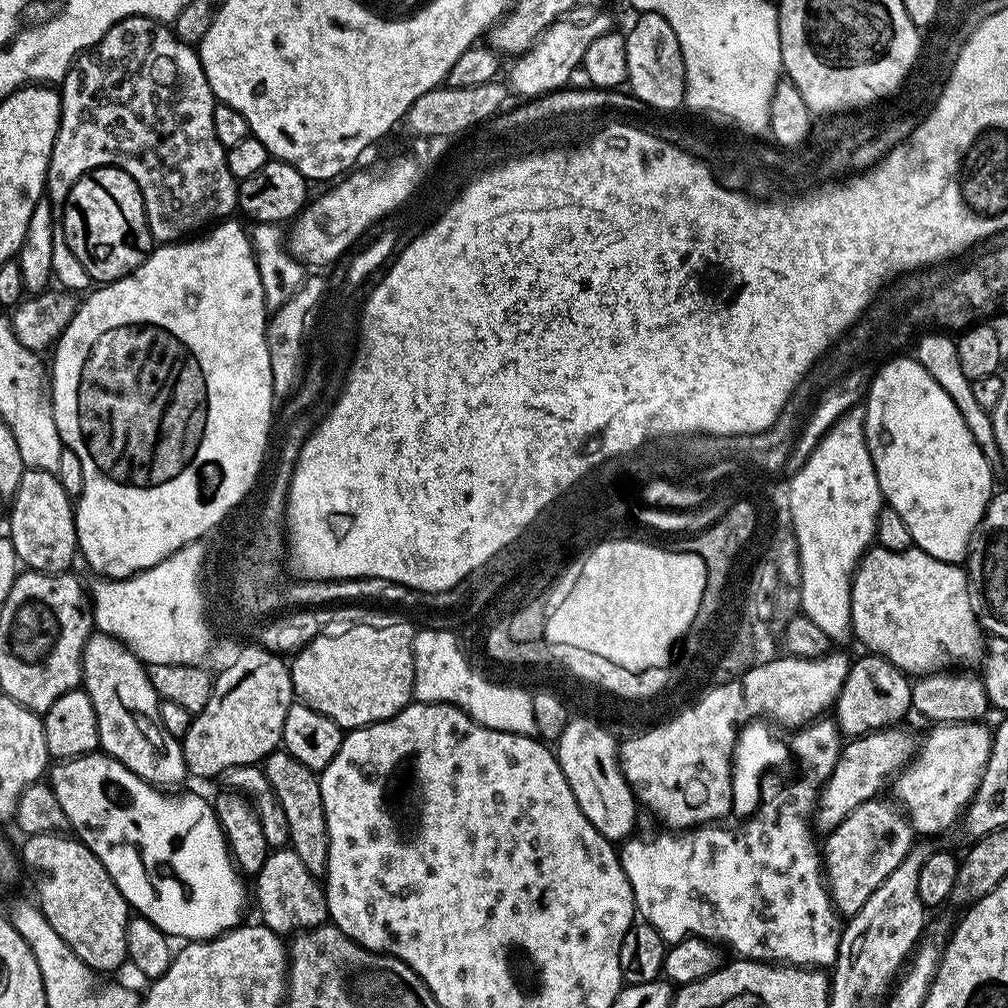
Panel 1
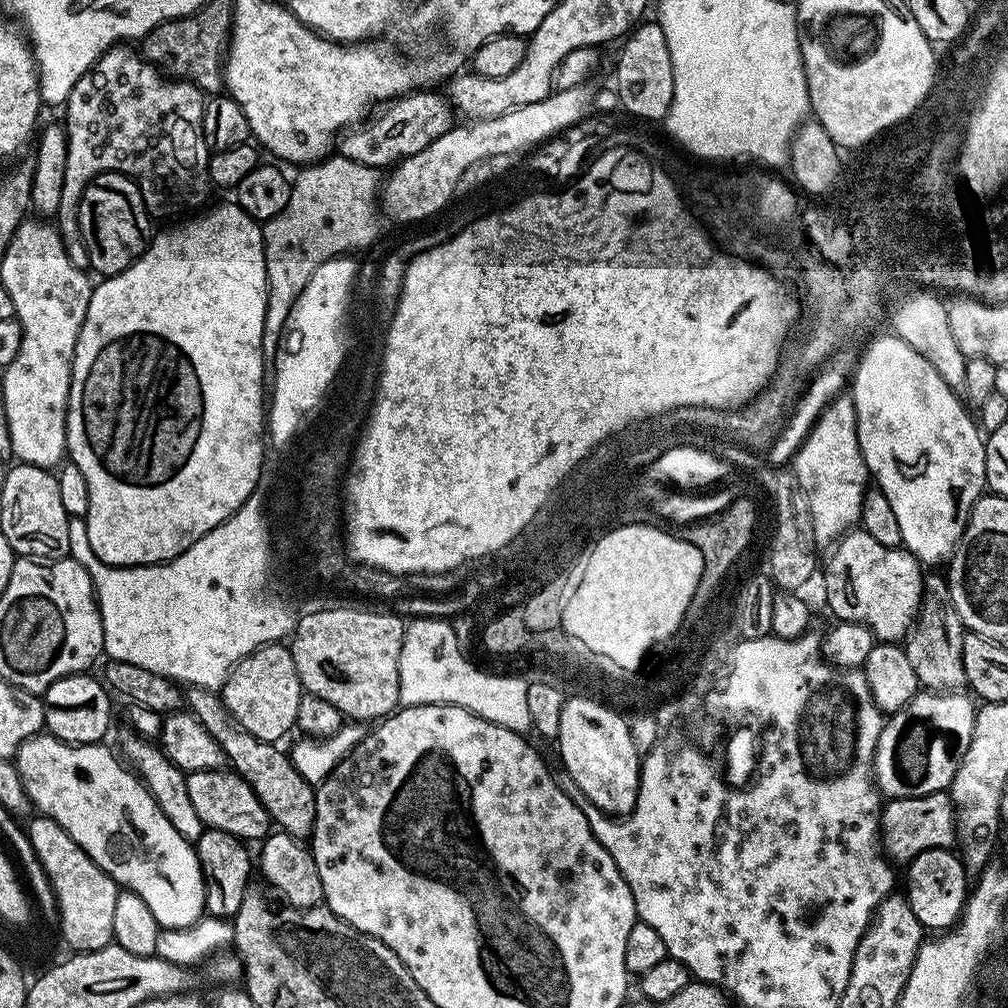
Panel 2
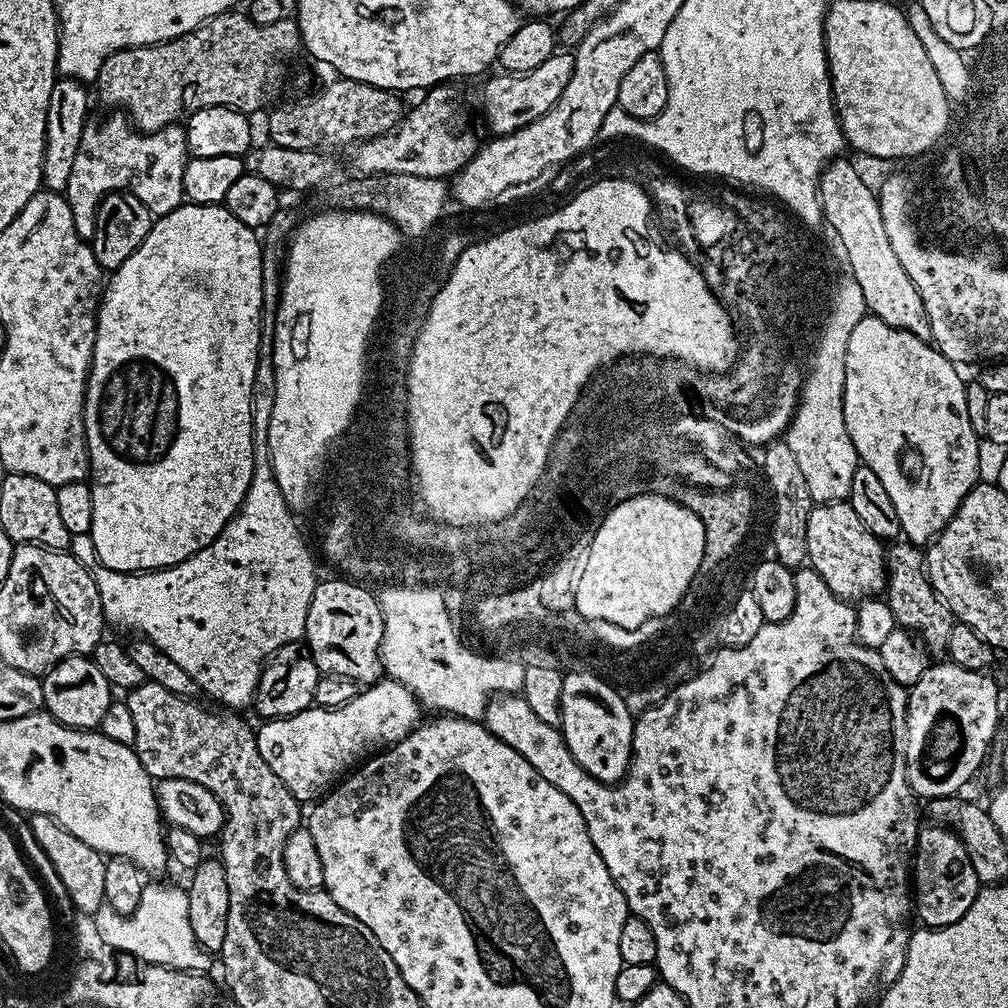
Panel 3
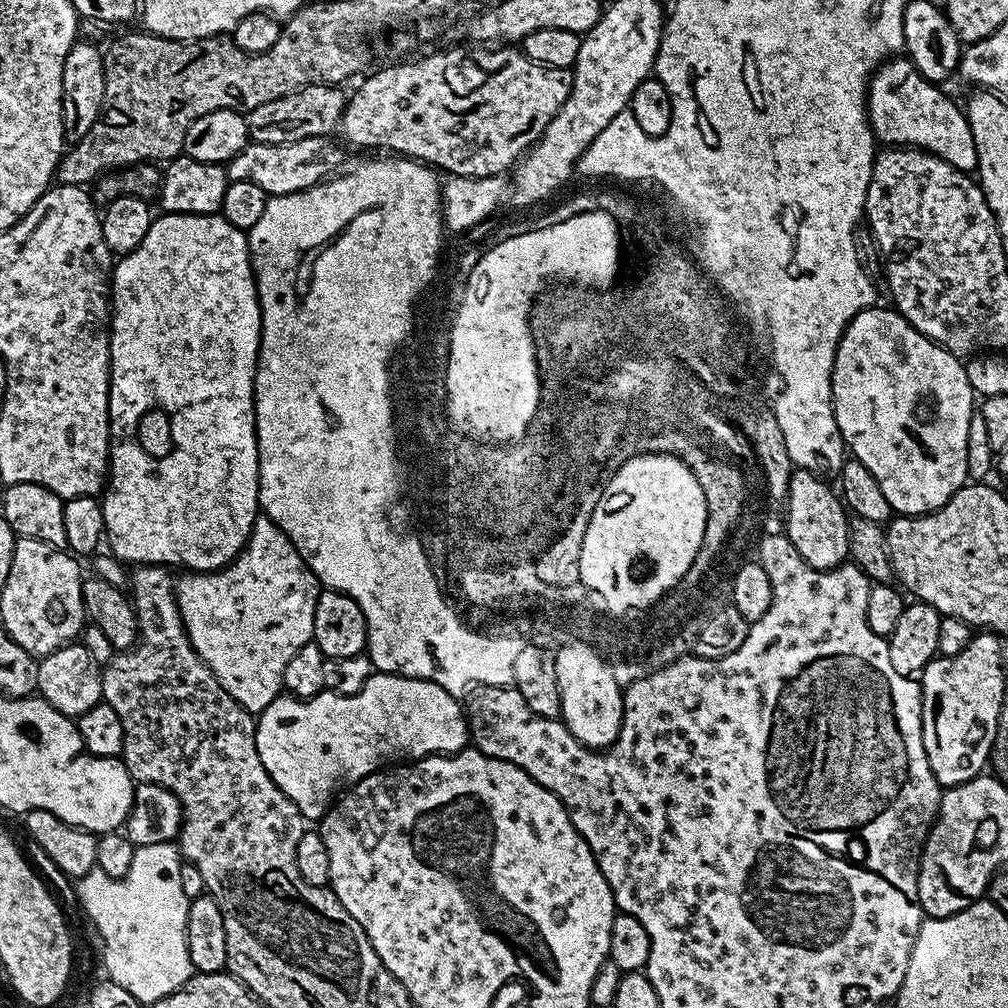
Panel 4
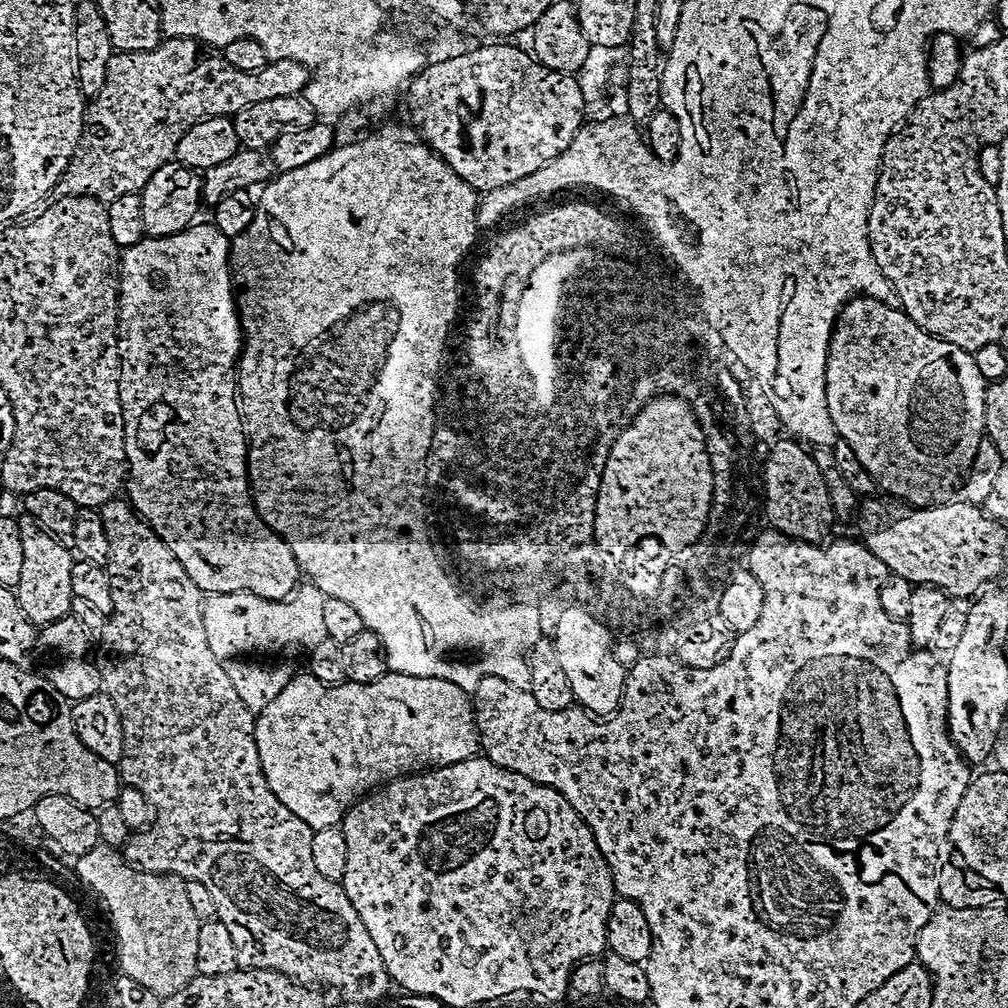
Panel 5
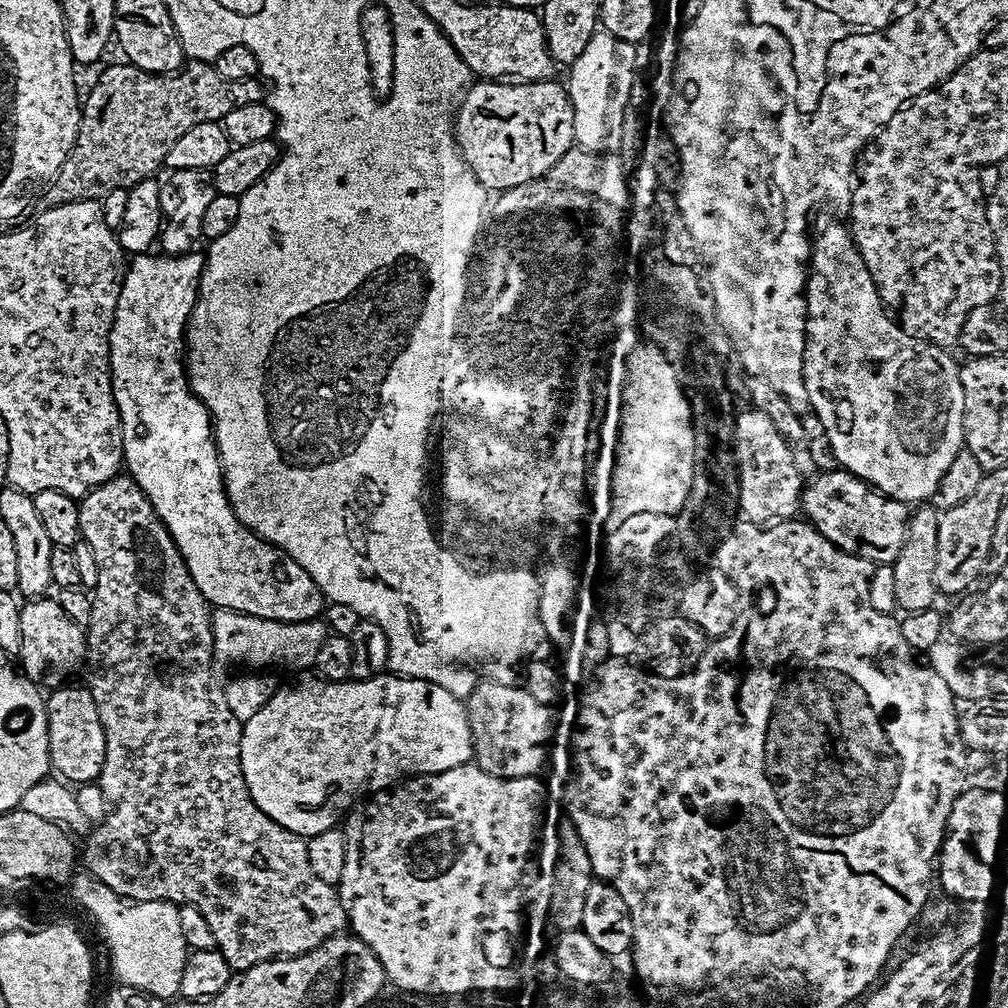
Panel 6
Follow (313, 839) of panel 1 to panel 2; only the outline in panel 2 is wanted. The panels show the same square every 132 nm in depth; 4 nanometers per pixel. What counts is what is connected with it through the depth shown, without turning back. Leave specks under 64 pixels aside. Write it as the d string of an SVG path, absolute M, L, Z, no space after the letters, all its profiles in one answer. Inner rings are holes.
M188 686L183 689L183 693L187 711L196 716L202 726L206 726L210 738L219 742L231 771L241 776L252 787L254 794L268 812L269 821L286 835L301 842L307 841L314 826L316 788L306 778L302 778L302 774L298 774L291 755L285 749L283 752L279 743L254 738L254 734L233 722L230 710L213 689Z

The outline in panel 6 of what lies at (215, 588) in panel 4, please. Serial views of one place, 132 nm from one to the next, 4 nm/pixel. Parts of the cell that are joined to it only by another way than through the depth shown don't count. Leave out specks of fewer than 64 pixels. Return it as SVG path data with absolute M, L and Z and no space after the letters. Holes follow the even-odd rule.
M216 608L212 612L212 658L230 710L240 721L249 720L281 687L283 672L311 669L315 665L318 650L329 635L320 618L287 624Z

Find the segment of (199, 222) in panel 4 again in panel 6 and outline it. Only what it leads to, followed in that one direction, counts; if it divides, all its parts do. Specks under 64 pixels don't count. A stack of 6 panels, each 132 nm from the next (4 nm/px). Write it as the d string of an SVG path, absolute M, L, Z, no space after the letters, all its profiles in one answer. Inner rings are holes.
M193 250L183 252L181 256L170 256L167 254L136 254L131 257L127 265L122 290L118 298L118 306L114 314L114 322L110 330L110 342L108 343L108 363L112 370L112 393L114 402L118 406L120 415L120 429L122 430L122 442L124 443L124 464L127 475L146 494L146 498L154 506L158 518L166 526L166 530L172 535L172 540L176 544L176 549L182 554L182 558L188 567L190 578L194 578L194 586L208 601L209 605L216 608L229 608L231 612L244 612L247 616L257 616L263 620L277 620L287 624L297 624L303 620L314 620L321 615L326 604L326 597L317 584L294 562L294 558L285 556L275 544L268 543L261 536L257 536L247 528L233 510L228 502L228 492L224 488L224 469L220 467L220 451L216 448L216 438L214 435L214 425L211 416L208 415L208 407L204 401L196 397L192 391L189 373L186 371L186 325L191 321L192 308L196 305L196 297L200 292L200 275L204 273L205 257Z

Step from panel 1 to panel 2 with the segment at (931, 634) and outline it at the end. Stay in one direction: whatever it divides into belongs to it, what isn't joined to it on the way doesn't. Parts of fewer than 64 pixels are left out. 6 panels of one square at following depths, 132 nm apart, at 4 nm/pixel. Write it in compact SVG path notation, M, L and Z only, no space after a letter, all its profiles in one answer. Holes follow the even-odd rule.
M862 530L845 532L835 541L832 550L828 565L825 568L823 565L822 576L824 572L824 596L828 599L829 610L836 615L835 619L840 622L849 620L855 624L865 624L872 631L873 637L880 642L903 641L917 623L922 607L924 582L920 561L907 548L882 546L882 542L874 542L874 538L870 538L870 534Z

